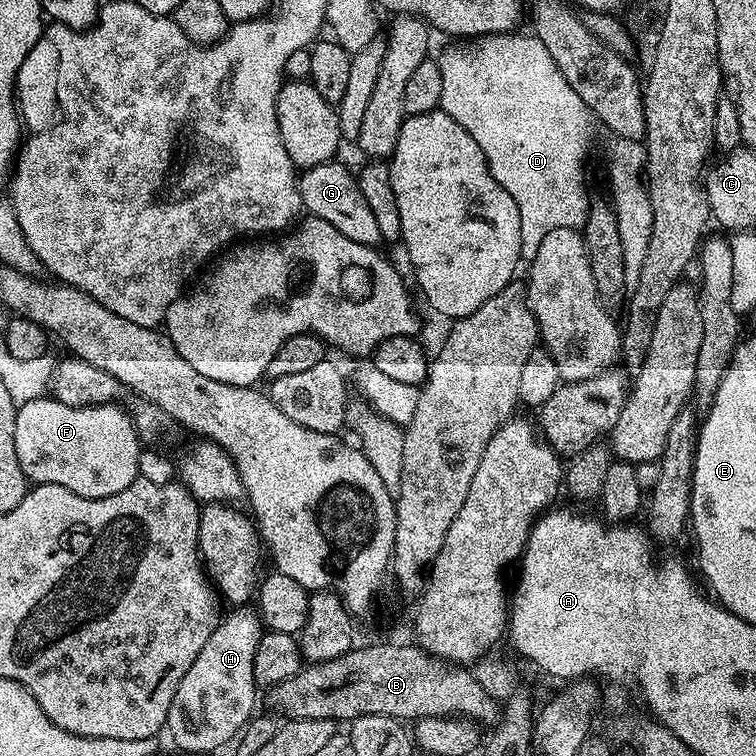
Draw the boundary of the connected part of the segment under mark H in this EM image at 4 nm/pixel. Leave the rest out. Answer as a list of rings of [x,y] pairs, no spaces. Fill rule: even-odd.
[[[236,608],[221,619],[214,633],[207,639],[202,651],[187,670],[186,675],[175,691],[174,701],[167,712],[165,724],[173,742],[186,752],[210,752],[229,744],[240,734],[243,727],[252,718],[254,702],[258,689],[254,682],[254,657],[258,642],[264,633],[259,615],[250,608]]]

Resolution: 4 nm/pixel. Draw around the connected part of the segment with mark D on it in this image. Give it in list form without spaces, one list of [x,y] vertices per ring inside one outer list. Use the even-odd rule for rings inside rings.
[[[501,34],[485,36],[473,48],[448,48],[438,63],[442,70],[442,102],[439,111],[445,112],[482,149],[490,174],[518,202],[522,222],[521,257],[530,262],[542,246],[542,238],[550,230],[579,229],[588,217],[590,195],[584,185],[584,163],[588,160],[588,147],[592,144],[592,112],[578,98],[574,86],[562,78],[562,70],[550,58],[550,50],[542,46],[535,34]]]

